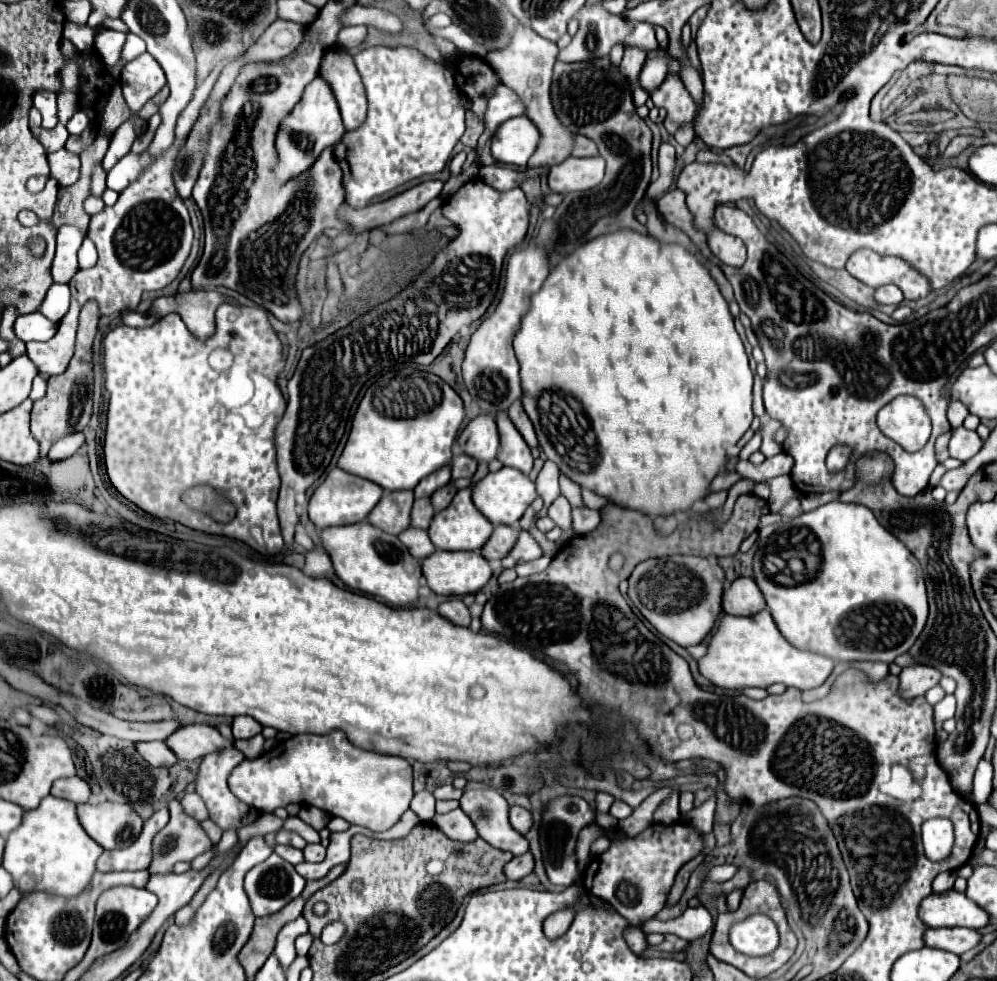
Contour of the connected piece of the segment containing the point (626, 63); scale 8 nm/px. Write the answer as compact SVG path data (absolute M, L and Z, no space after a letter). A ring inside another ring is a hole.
M627 47L619 69L621 69L621 73L623 73L631 83L635 83L637 77L639 77L641 67L643 67L643 63L645 63L645 59L647 59L647 51L645 51L645 49Z

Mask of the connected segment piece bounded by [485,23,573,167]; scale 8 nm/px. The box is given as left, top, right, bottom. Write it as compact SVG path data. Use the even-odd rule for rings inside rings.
M517 23L517 27L511 33L511 41L507 47L493 51L493 57L485 57L485 61L495 69L495 73L501 77L501 81L511 87L527 105L525 115L539 127L541 131L541 143L535 151L535 155L529 159L527 167L541 167L541 165L557 165L565 161L571 155L573 139L571 133L561 125L561 121L555 117L553 105L551 105L551 77L553 77L553 65L557 57L557 45L553 41L547 41L539 37L533 29Z

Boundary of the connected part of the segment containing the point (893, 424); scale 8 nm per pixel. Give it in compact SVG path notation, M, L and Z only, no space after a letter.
M899 395L877 415L879 429L905 451L917 451L931 435L931 419L913 395Z

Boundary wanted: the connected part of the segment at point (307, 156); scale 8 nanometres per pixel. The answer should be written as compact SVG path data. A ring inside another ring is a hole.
M315 77L301 97L301 101L293 107L293 111L281 121L279 133L275 137L275 151L277 151L277 165L273 169L275 183L285 185L287 181L299 177L311 165L317 161L319 153L327 147L331 147L341 135L345 133L341 113L337 107L337 101L329 89L329 85L323 81L323 77Z

